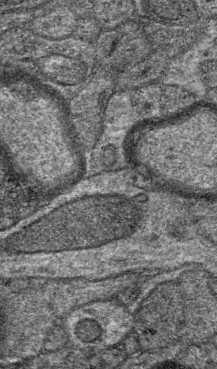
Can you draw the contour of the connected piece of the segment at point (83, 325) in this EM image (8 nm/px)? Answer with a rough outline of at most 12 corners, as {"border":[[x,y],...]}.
{"border":[[116,299],[77,307],[59,322],[72,349],[117,347],[134,315]]}

